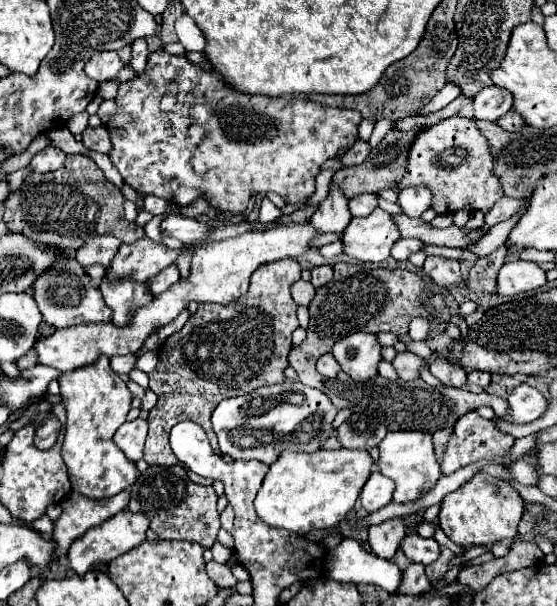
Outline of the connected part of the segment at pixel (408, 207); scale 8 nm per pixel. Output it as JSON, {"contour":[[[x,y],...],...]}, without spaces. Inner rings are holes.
{"contour":[[[408,187],[398,191],[398,205],[404,215],[420,217],[430,207],[432,195],[426,187]]]}

